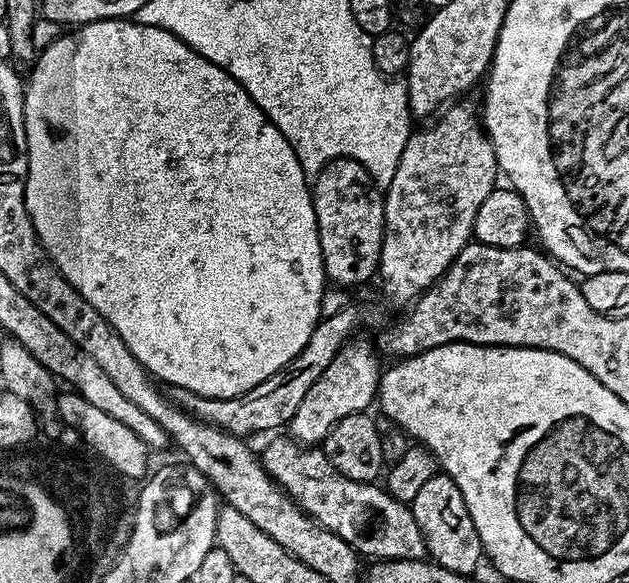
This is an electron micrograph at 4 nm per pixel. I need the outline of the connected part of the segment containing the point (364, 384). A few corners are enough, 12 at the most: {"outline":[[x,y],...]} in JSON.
{"outline":[[347,341],[308,387],[289,436],[307,447],[375,404],[379,354]]}

